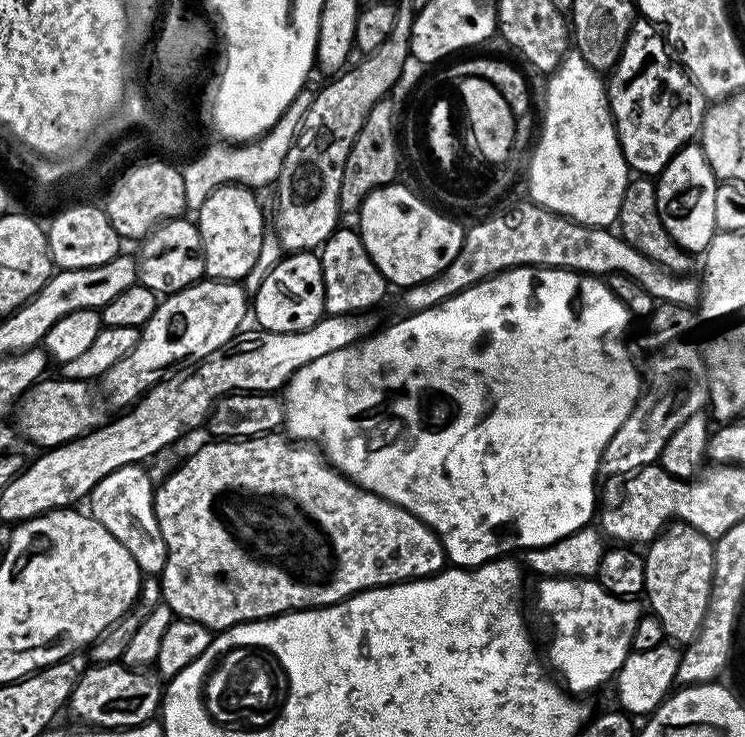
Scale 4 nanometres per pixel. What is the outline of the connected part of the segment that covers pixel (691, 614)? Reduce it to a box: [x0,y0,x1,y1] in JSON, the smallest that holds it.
[644,530,713,642]

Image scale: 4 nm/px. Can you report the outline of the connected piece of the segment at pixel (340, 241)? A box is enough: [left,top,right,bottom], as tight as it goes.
[318,226,386,318]

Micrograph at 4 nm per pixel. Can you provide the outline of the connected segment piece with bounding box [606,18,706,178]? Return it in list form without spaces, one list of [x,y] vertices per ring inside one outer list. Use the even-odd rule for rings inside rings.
[[[637,19],[624,39],[624,49],[616,60],[615,68],[611,69],[606,80],[608,109],[612,111],[612,123],[616,125],[620,149],[624,151],[629,169],[649,178],[659,177],[672,155],[697,139],[696,135],[704,124],[706,103],[704,93],[694,87],[673,53],[672,56],[668,53],[669,45],[665,37],[661,33],[660,37],[656,32],[659,31],[650,21]],[[636,84],[664,84],[664,88],[672,88],[672,92],[676,92],[672,112],[668,112],[668,116],[636,116],[636,108],[628,108],[628,92],[632,92]]]

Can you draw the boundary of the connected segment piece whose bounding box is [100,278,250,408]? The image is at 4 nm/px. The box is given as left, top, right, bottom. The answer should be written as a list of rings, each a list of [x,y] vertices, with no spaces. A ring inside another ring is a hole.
[[[202,278],[185,285],[170,295],[166,300],[161,299],[152,316],[143,324],[137,335],[136,345],[124,357],[111,367],[110,370],[103,373],[100,377],[102,383],[101,391],[112,395],[115,394],[117,400],[124,405],[124,408],[133,405],[143,394],[157,383],[157,376],[162,372],[169,370],[170,366],[181,362],[187,368],[206,360],[207,357],[219,353],[232,340],[232,335],[240,328],[240,323],[244,320],[244,312],[249,311],[250,296],[244,293],[244,288],[240,282],[233,282],[223,278]]]

